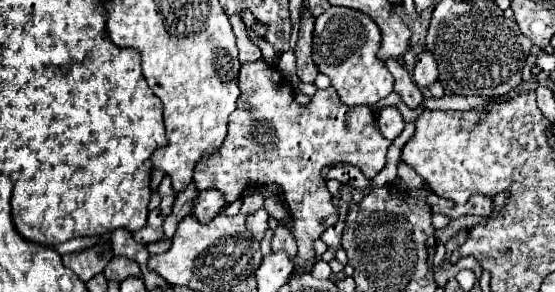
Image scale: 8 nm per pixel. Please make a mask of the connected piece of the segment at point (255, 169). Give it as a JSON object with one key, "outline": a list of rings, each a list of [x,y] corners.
{"outline":[[[262,58],[242,64],[238,84],[242,94],[236,102],[236,110],[230,114],[228,136],[216,154],[206,156],[194,168],[194,184],[198,190],[214,188],[222,192],[226,202],[242,198],[250,184],[276,184],[294,226],[298,244],[296,262],[312,266],[316,262],[312,240],[320,238],[320,234],[338,220],[338,210],[330,202],[330,192],[326,190],[320,170],[332,164],[352,164],[360,168],[366,178],[374,178],[384,168],[386,150],[392,142],[376,128],[376,118],[370,108],[350,108],[342,104],[332,86],[318,90],[308,106],[300,106],[294,100],[290,82]]]}

